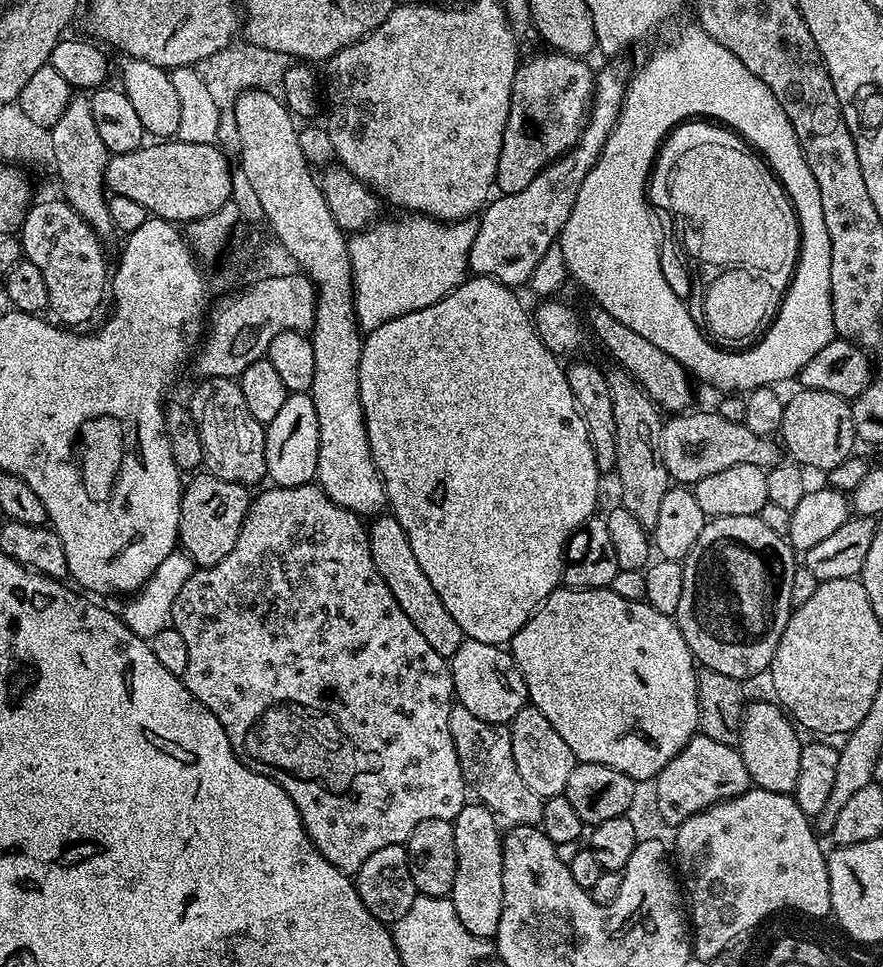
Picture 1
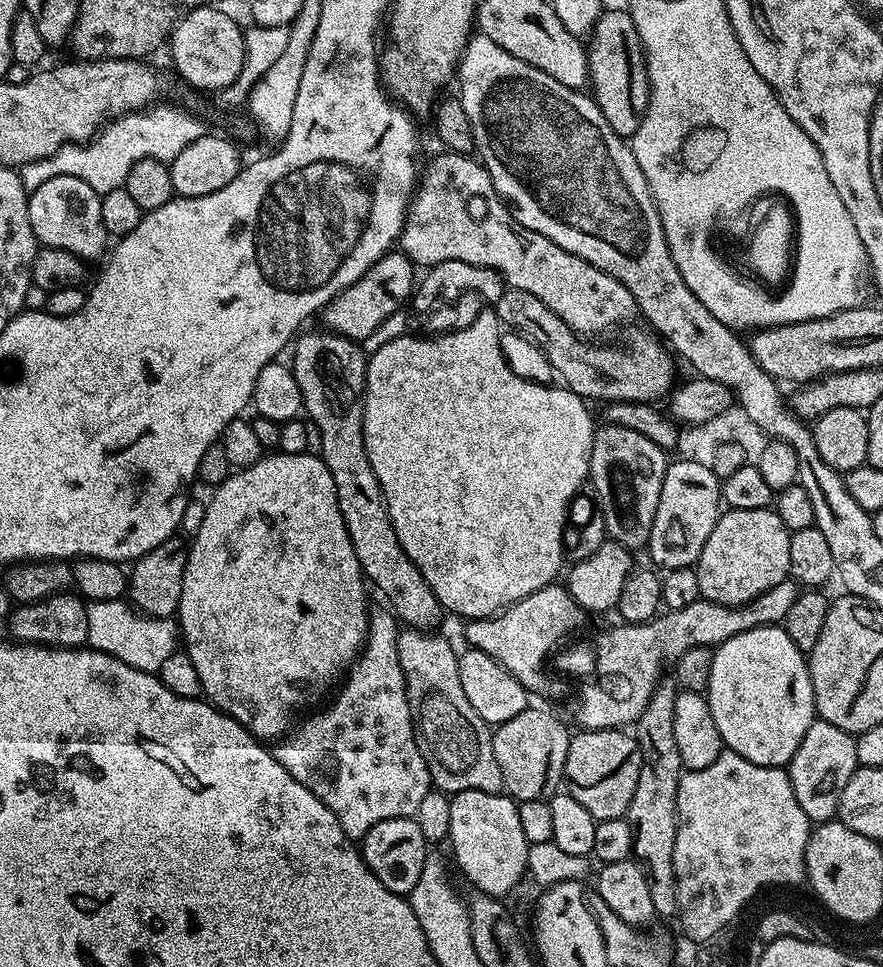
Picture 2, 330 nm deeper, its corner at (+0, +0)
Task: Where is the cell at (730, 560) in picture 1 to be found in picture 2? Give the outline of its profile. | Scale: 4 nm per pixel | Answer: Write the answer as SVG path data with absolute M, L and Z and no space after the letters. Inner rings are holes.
M728 508L721 511L694 566L701 597L722 606L737 608L749 604L754 598L758 598L758 594L770 590L770 586L778 586L778 582L789 579L791 537L792 533L772 508Z

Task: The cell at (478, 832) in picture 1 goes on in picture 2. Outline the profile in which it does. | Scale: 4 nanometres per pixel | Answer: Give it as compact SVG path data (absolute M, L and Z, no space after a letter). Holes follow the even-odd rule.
M466 790L465 792L457 792L450 799L450 830L448 831L448 840L452 844L452 852L456 855L456 864L460 867L460 872L473 885L471 886L477 892L484 892L487 896L495 896L497 898L505 898L520 884L520 879L525 879L528 870L528 843L526 842L526 834L522 834L522 822L518 818L518 810L516 809L517 801L513 800L507 794L500 792L483 792L482 790Z

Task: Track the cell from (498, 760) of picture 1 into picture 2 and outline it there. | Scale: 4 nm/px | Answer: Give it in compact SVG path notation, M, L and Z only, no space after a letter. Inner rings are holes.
M408 626L401 631L398 638L400 661L408 687L408 701L412 707L412 722L416 725L416 741L432 775L432 783L439 791L449 794L466 790L500 792L504 783L502 770L498 770L498 762L494 762L493 729L466 699L466 693L462 690L462 678L458 678L460 657L457 649L452 649L450 641L443 640L442 637L435 636L436 634L432 630Z

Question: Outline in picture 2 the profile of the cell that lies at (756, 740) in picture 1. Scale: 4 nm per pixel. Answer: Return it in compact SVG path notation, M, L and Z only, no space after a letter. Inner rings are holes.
M774 624L746 630L746 634L734 634L734 638L715 645L706 695L710 714L714 714L714 722L718 726L718 734L722 734L725 749L758 766L784 768L788 765L794 758L794 750L802 746L806 730L810 730L818 718L805 653L790 642L790 634L786 634L783 626Z

